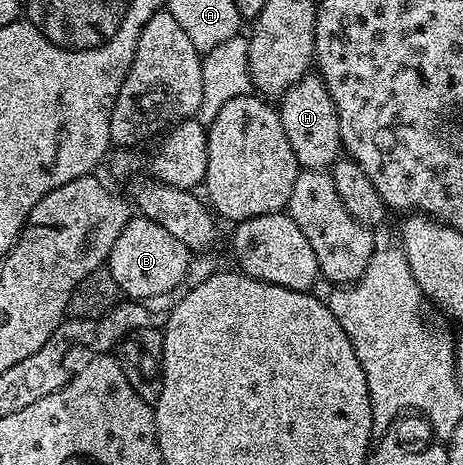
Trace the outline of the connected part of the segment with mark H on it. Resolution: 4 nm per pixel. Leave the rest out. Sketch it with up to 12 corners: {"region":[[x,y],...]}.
{"region":[[319,76],[279,99],[297,167],[341,157],[338,116]]}

